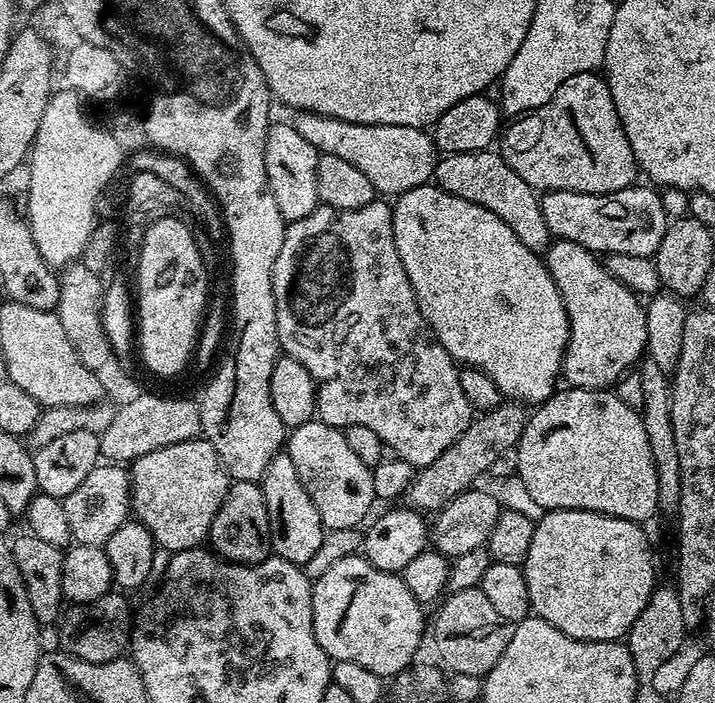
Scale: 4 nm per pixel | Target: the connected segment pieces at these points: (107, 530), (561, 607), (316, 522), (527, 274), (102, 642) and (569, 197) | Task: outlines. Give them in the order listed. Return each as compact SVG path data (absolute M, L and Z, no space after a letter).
M101 462L94 470L90 470L90 475L72 493L63 500L66 510L66 519L70 521L70 534L77 544L89 544L90 546L103 546L118 530L118 526L130 519L132 512L132 478L127 467L115 462Z
M586 510L545 511L536 521L534 538L522 565L532 612L575 640L623 641L658 584L656 568L652 565L652 548L647 534L640 528L643 527L635 520Z
M281 450L272 459L259 485L264 492L266 514L270 522L271 551L301 566L310 562L310 558L317 553L318 546L322 546L326 529L322 518L318 518L318 510L314 502L310 502L310 494L306 494L306 486L302 486L302 478L298 478L298 470L294 470L294 462L290 462L287 451Z
M432 182L418 186L414 190L406 190L401 196L395 197L392 204L392 225L394 246L398 246L398 258L402 258L402 266L406 266L406 274L410 278L410 286L414 290L418 306L426 322L432 327L436 341L452 355L457 365L477 368L490 374L490 378L494 378L494 386L498 386L501 397L509 401L519 402L525 406L539 406L549 400L553 392L557 391L556 379L558 381L561 379L564 367L564 352L568 348L568 311L554 278L548 273L547 263L537 253L522 246L522 242L518 242L518 234L514 234L514 230L510 230L510 226L506 226L506 222L502 222L498 214L490 214L490 210L474 202L466 202L466 198L458 198L436 187Z
M113 590L102 598L94 598L94 602L71 605L58 624L60 648L88 663L108 663L123 657L129 651L134 627L134 608L132 612L124 596L127 595Z
M633 186L614 190L599 196L574 190L554 190L540 196L542 218L546 218L549 237L569 240L586 246L597 254L613 252L636 256L655 257L666 234L670 215L664 209L664 200L655 187Z

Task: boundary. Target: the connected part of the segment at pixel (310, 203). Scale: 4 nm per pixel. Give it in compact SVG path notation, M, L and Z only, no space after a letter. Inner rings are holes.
M269 123L264 157L270 194L274 194L274 202L278 202L278 210L285 222L306 218L315 208L321 207L318 194L318 162L321 153L310 146L302 134L298 134L295 123Z

